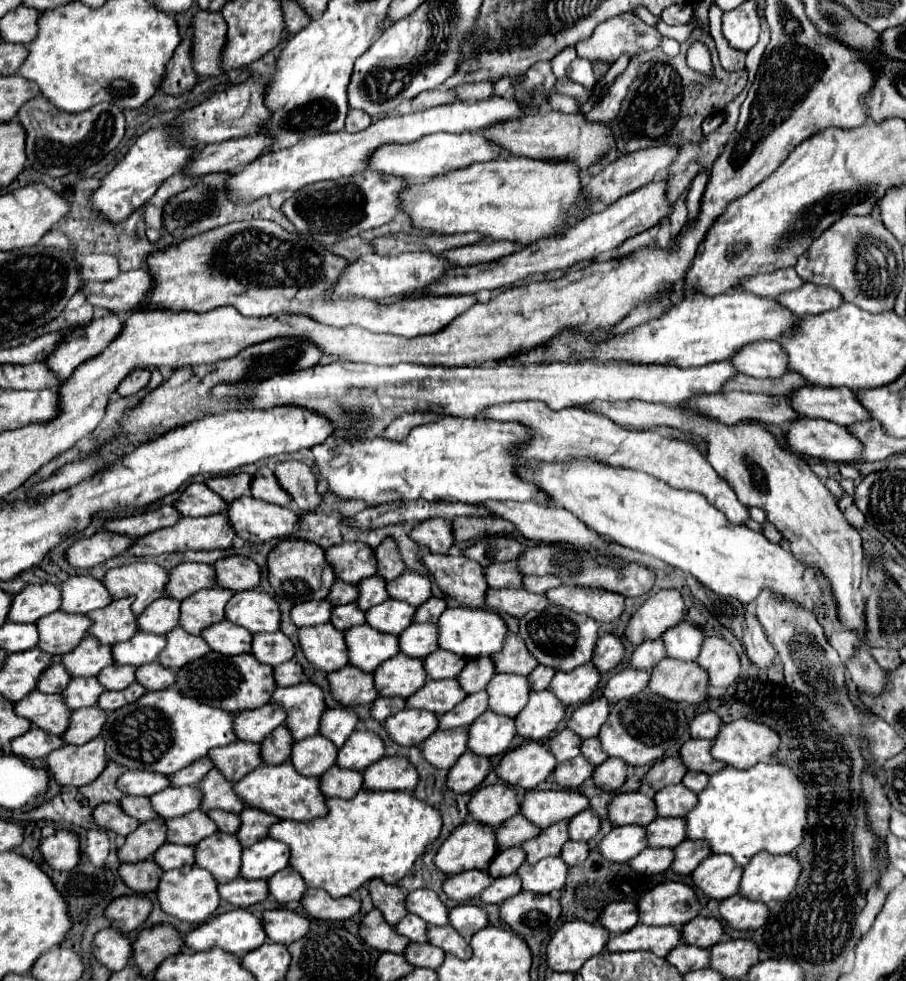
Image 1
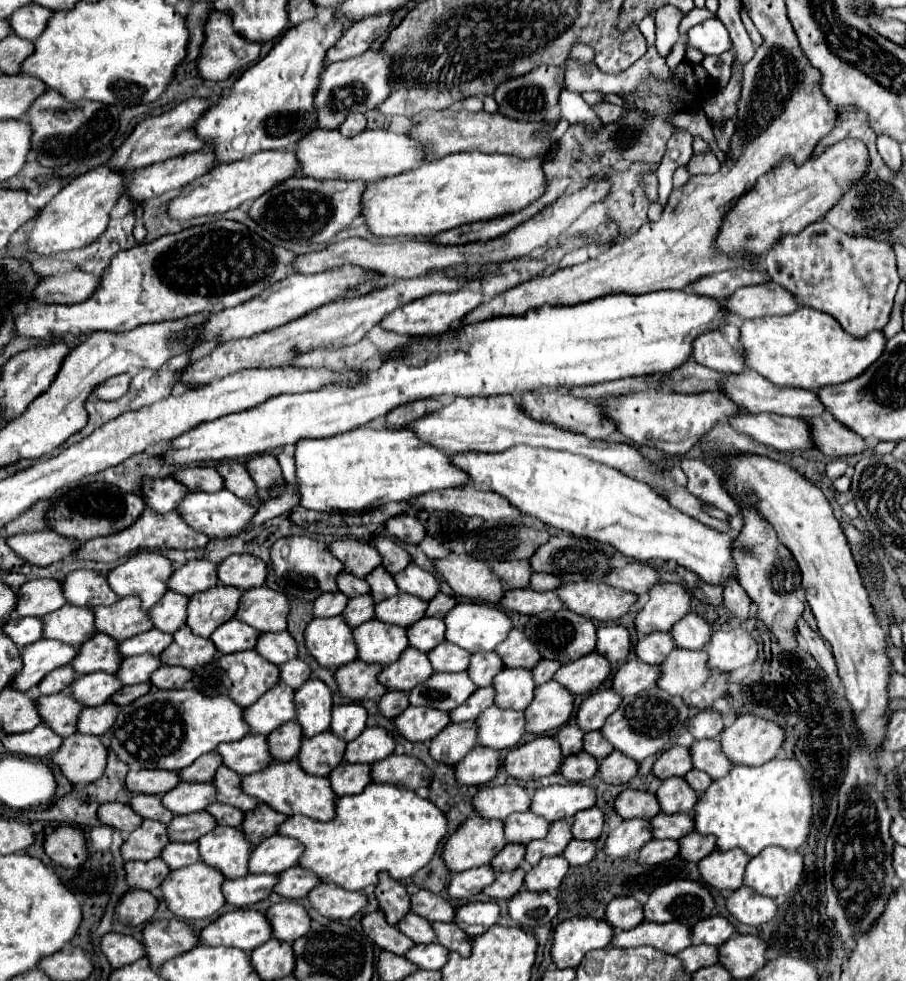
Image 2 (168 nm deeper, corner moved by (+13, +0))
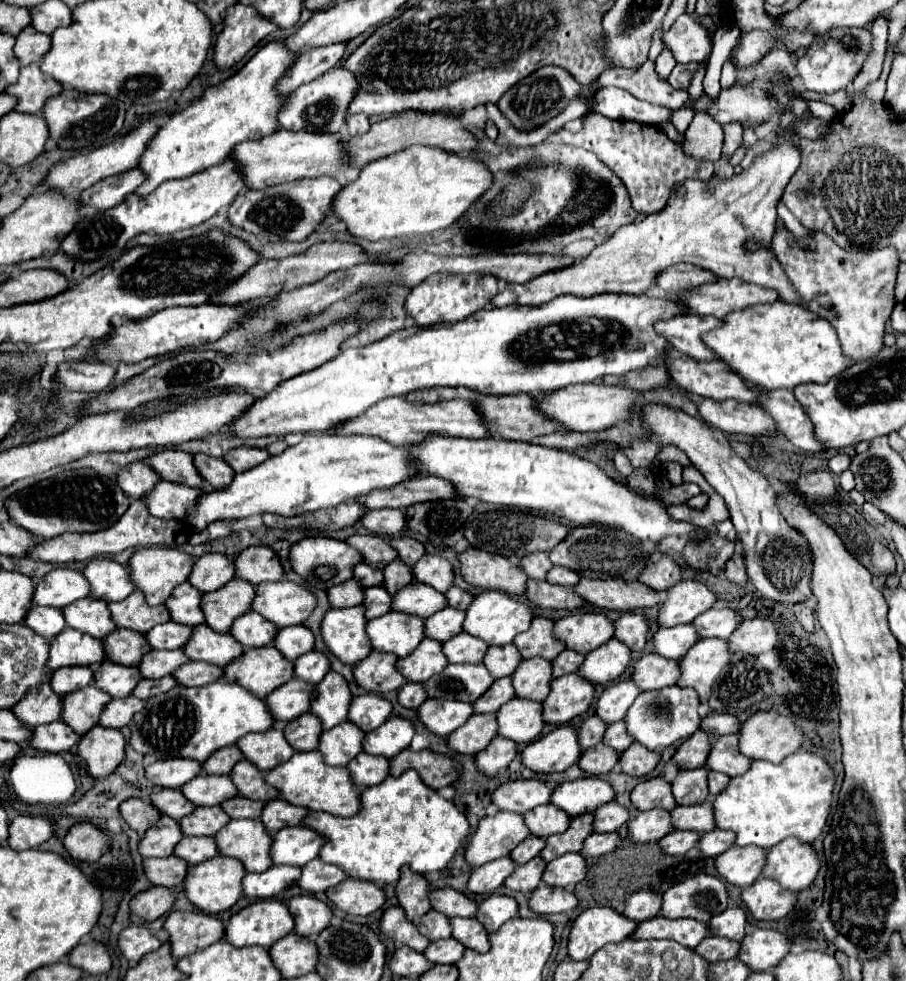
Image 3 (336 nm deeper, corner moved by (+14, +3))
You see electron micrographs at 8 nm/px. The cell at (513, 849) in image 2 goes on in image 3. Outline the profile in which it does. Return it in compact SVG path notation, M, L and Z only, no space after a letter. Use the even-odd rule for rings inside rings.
M529 836L521 844L517 844L517 848L513 848L513 852L509 856L511 856L511 860L515 860L515 864L525 864L531 858L539 856L539 852L541 852L543 846L545 846L545 840L543 838Z

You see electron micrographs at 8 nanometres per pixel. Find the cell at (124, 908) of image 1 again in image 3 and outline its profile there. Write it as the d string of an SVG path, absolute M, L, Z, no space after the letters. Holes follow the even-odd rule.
M151 886L139 894L135 894L129 902L131 916L141 918L143 922L153 922L161 916L165 916L173 908L173 896L169 888Z

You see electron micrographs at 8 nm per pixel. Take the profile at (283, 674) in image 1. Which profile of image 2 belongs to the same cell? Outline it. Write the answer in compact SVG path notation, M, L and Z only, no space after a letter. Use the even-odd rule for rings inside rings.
M292 659L290 663L284 663L284 665L280 667L280 679L282 679L286 685L296 687L296 689L302 687L302 685L310 679L310 673L312 673L310 665L304 663L302 659Z

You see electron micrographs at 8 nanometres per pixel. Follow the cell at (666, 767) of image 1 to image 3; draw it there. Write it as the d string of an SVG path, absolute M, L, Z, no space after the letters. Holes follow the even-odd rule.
M697 730L693 736L689 736L673 754L673 762L679 766L679 770L693 770L701 768L697 764L705 766L707 754L711 748L711 738L703 730Z

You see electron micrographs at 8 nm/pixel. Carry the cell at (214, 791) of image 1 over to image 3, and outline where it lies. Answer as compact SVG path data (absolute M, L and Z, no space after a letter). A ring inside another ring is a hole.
M239 760L233 766L229 778L237 786L239 796L245 796L249 800L269 802L269 800L275 800L279 796L275 788L271 788L271 786L267 786L263 782L263 774L257 772L257 768L251 762L247 762L247 760Z

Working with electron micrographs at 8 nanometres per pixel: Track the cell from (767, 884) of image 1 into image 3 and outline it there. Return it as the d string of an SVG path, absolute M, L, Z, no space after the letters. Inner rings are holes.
M787 838L767 852L767 862L761 876L779 880L783 888L799 892L813 884L817 872L819 858L811 844L801 844L795 838Z

